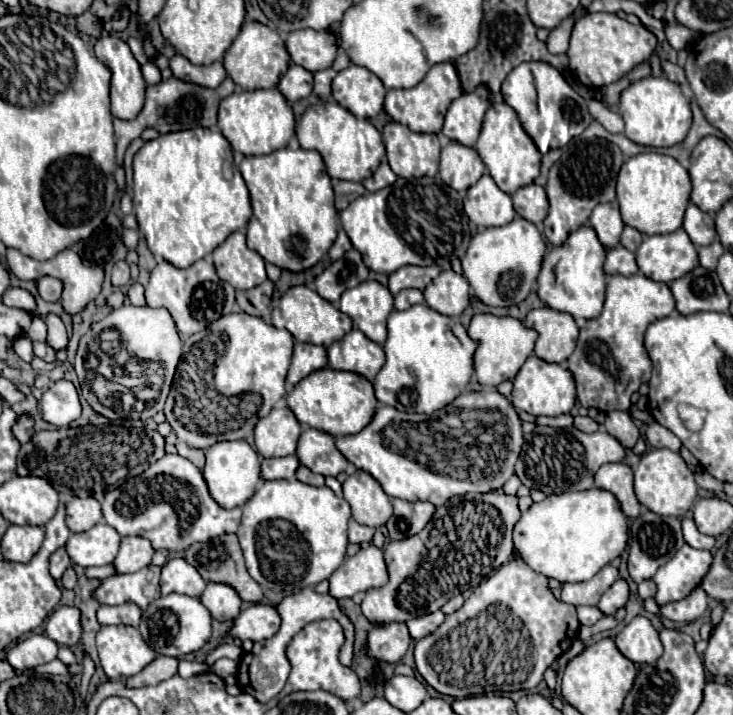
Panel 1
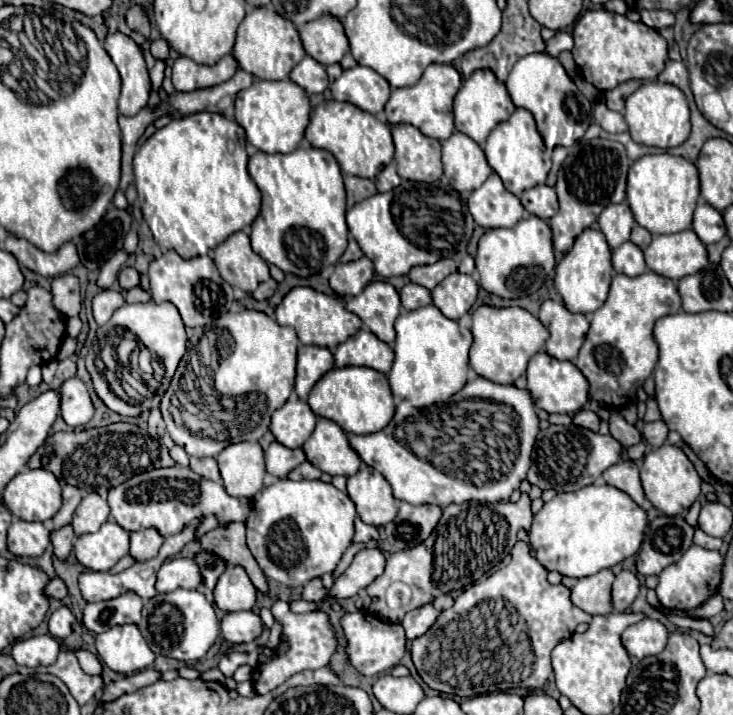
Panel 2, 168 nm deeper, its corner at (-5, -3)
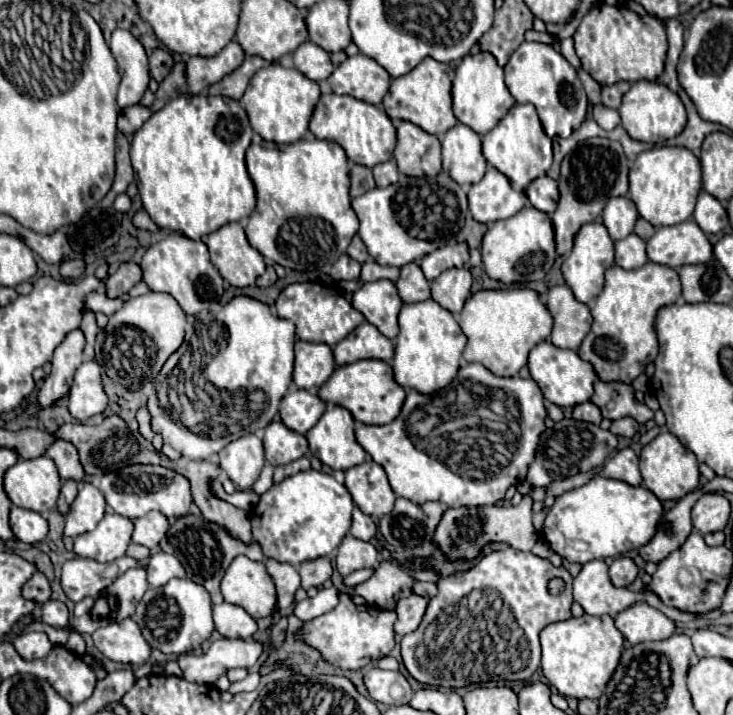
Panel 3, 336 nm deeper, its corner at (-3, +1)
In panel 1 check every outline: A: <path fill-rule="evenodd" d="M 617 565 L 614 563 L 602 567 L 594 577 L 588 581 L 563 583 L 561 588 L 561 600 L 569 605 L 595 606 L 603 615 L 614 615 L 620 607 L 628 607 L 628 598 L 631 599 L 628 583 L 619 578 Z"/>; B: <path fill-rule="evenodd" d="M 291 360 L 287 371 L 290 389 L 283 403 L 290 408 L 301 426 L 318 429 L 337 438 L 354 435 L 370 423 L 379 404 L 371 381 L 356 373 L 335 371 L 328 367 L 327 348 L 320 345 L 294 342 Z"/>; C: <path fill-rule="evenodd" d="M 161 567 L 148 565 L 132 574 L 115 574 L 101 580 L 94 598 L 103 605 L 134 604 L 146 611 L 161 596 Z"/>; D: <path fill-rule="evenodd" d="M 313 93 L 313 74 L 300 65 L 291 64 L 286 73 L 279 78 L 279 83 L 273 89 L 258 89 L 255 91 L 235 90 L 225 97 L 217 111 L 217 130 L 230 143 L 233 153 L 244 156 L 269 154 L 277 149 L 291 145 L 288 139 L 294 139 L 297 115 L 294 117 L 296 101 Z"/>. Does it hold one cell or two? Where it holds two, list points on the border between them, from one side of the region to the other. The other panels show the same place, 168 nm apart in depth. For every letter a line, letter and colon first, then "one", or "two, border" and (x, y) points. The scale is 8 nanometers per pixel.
A: two, border (619, 578), (601, 595), (595, 605)
B: two, border (327, 366), (310, 372), (290, 387)
C: one
D: two, border (277, 88), (282, 97), (293, 106)

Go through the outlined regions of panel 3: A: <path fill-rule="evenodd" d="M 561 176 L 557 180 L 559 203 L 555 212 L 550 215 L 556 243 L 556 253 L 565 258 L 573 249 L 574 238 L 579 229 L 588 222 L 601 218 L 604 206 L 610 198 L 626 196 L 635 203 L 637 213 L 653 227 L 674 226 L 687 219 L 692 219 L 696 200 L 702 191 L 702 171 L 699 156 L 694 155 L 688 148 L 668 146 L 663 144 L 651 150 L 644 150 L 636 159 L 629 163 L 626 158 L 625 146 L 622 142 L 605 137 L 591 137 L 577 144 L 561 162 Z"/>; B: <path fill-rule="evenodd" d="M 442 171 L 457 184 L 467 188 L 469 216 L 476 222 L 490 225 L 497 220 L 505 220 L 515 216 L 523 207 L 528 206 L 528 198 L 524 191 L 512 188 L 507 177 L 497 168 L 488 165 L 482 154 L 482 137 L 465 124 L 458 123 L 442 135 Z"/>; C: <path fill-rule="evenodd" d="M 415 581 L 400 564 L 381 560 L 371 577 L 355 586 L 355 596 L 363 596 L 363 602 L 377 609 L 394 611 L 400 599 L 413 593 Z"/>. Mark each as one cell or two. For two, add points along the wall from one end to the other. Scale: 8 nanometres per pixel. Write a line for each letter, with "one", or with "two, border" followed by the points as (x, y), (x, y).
A: two, border (630, 163), (627, 173), (628, 194)
B: two, border (488, 165), (481, 178), (468, 187)
C: one

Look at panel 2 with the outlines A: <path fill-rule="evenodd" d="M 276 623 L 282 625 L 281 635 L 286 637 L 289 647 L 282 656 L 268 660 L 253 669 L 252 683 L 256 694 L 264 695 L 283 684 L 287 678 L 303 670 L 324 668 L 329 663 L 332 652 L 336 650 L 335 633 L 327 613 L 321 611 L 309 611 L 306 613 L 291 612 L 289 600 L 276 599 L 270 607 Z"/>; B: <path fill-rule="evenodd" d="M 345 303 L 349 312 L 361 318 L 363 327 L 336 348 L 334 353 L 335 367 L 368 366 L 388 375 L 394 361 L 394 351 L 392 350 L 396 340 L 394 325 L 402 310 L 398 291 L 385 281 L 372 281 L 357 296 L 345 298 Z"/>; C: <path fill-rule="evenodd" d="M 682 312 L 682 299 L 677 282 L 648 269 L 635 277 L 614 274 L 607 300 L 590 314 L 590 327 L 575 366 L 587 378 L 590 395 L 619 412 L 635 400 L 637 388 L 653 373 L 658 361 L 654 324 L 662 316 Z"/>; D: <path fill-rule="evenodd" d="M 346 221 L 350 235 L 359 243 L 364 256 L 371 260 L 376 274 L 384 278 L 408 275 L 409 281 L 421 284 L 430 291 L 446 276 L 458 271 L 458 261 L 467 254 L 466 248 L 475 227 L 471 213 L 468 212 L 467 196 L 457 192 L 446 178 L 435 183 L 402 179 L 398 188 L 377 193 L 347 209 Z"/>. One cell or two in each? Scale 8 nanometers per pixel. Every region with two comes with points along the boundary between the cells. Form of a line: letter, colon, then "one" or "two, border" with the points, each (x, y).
A: one
B: two, border (363, 326), (370, 329), (380, 339), (392, 346)
C: one
D: two, border (458, 260), (443, 257), (432, 263), (415, 265), (408, 274)

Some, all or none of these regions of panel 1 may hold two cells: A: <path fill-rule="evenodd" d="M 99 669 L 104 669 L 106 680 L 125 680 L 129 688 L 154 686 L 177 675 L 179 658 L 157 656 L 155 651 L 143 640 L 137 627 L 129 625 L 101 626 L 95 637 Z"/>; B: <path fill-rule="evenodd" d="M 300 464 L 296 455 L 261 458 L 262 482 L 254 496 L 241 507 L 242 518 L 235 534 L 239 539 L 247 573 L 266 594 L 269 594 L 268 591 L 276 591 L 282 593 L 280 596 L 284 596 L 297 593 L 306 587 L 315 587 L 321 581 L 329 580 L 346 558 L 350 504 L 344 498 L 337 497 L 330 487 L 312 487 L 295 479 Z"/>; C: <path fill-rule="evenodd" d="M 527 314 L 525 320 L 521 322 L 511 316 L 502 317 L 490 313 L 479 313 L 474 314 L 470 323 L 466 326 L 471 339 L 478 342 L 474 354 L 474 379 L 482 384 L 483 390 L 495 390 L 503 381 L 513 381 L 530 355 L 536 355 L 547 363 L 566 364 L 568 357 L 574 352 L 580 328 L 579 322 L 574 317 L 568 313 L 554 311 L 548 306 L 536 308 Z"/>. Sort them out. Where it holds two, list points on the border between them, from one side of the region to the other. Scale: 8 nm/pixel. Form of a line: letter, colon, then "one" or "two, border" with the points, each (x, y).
A: two, border (156, 655), (140, 672), (129, 676), (125, 680)
B: two, border (294, 479), (264, 479), (262, 481)
C: two, border (523, 322), (527, 328), (532, 328), (537, 333), (533, 354)

